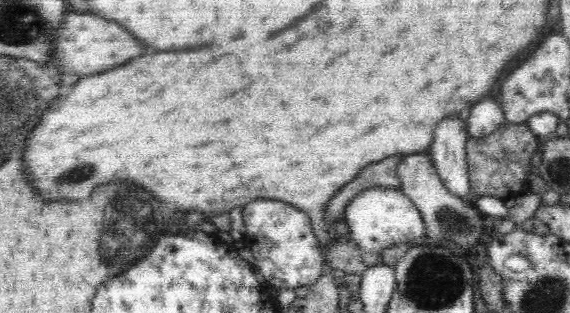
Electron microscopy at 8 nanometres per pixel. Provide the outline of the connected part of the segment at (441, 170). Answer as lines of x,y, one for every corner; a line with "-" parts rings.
449,115
437,123
429,148
430,160
442,183
459,198
471,191
465,150
468,137
466,122
458,115

